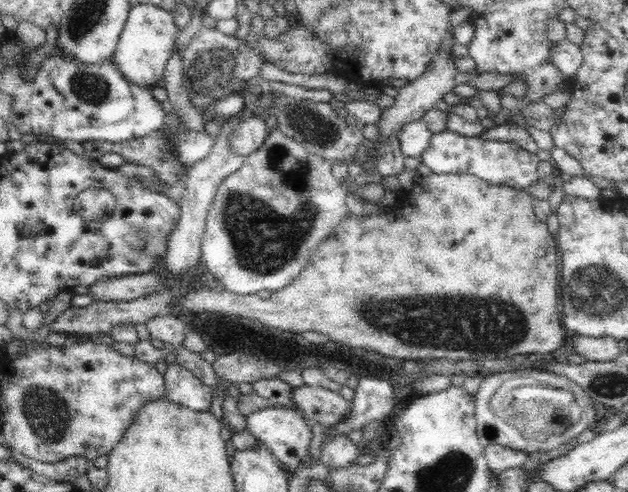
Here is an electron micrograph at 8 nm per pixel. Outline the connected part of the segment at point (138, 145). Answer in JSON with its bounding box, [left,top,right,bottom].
[82,109,189,188]

